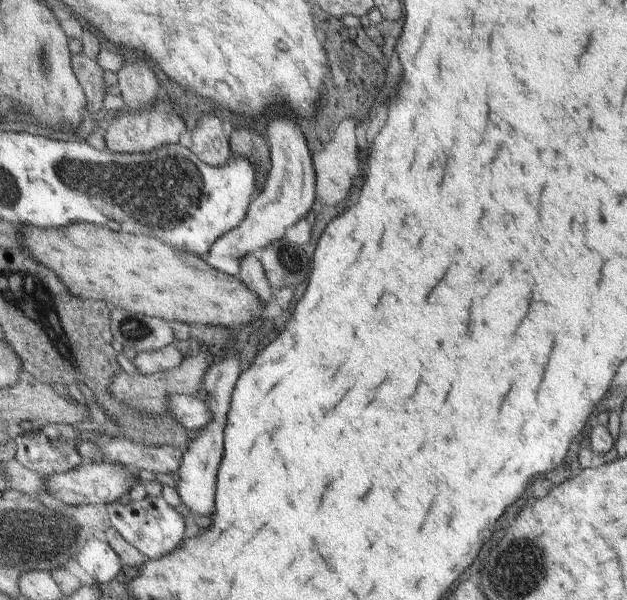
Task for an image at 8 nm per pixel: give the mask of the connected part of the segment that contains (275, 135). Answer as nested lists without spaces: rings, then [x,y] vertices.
[[[281,117],[273,123],[269,121],[268,126],[267,138],[270,141],[274,166],[266,188],[253,200],[245,221],[217,241],[207,259],[215,269],[239,279],[243,261],[247,256],[260,256],[266,247],[283,240],[289,227],[293,227],[299,219],[307,217],[307,213],[315,207],[315,201],[319,200],[316,163],[299,123],[289,117]]]

